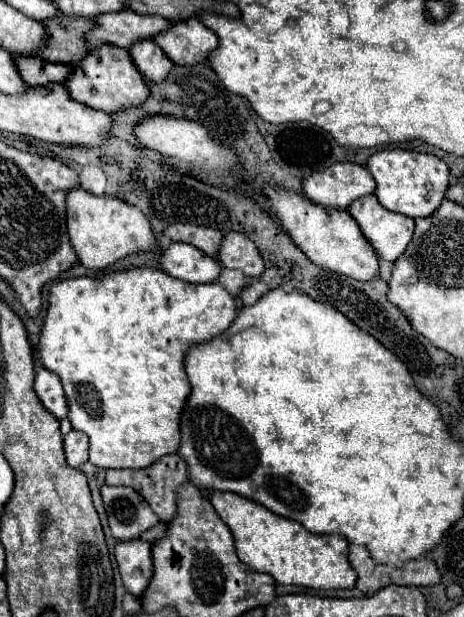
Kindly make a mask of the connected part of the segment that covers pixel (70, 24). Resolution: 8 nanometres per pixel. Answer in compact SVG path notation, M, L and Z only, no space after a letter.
M65 17L63 21L45 23L51 37L51 45L45 49L41 57L53 63L77 65L77 61L83 61L85 53L89 53L89 43L83 35L87 35L93 29L93 25L95 21L83 17Z

